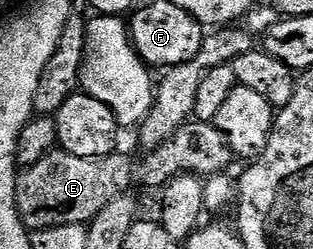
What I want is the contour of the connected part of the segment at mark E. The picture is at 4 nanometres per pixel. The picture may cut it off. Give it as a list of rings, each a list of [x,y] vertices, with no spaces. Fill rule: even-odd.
[[[195,120],[182,123],[166,144],[162,144],[156,150],[147,151],[143,156],[145,158],[132,159],[128,154],[117,152],[99,158],[98,156],[74,156],[59,148],[50,151],[46,156],[42,156],[42,160],[38,160],[38,164],[23,167],[19,171],[16,180],[16,203],[22,224],[29,232],[63,226],[84,226],[96,218],[98,212],[102,212],[102,208],[110,204],[110,200],[127,195],[132,185],[164,188],[182,172],[185,175],[195,176],[223,174],[228,170],[227,166],[234,162],[234,155],[226,144],[222,132],[218,132],[218,128],[211,122]]]

